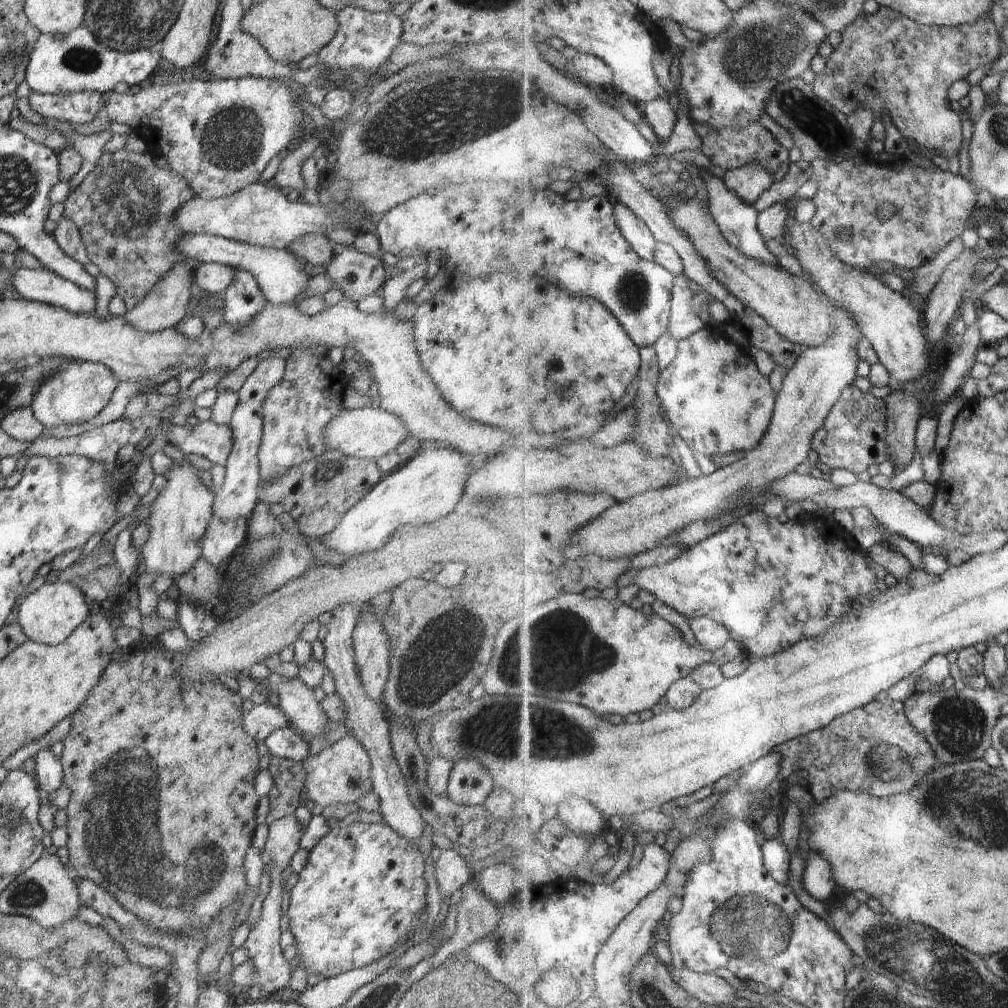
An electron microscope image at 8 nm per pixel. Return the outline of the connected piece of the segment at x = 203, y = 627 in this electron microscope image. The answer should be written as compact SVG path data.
M188 602L178 603L176 620L180 624L190 644L194 640L207 637L218 626L219 617L216 613L207 612L202 606Z

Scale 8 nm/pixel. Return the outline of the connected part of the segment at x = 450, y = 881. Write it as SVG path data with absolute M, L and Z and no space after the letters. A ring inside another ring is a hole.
M442 849L435 863L435 876L442 899L450 897L470 881L472 871L466 866L467 862L458 851Z

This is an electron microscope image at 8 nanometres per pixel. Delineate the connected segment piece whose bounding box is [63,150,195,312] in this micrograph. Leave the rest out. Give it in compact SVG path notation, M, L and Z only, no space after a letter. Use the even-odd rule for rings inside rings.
M118 151L111 155L104 153L97 166L77 186L63 202L63 216L74 222L81 236L89 259L96 264L102 275L116 287L116 292L124 298L127 312L130 312L153 289L153 286L177 262L195 266L177 251L175 240L182 236L173 224L175 212L182 203L194 198L188 183L172 169L160 169L153 165L148 153Z

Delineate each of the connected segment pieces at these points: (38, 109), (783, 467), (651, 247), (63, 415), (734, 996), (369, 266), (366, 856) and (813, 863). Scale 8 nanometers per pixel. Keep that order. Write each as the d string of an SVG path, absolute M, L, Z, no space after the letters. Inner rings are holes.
M32 91L28 98L32 110L48 120L56 118L72 125L84 124L104 113L101 93L82 91L79 93L49 95Z
M836 309L835 319L837 334L833 340L828 345L806 348L785 377L777 398L773 424L756 449L712 475L682 479L665 489L653 490L639 494L629 501L618 502L586 525L565 554L569 558L576 558L580 556L582 548L590 545L590 552L598 552L604 558L632 559L642 552L656 548L660 540L676 530L686 528L698 520L710 520L712 516L715 518L730 501L740 498L744 489L754 492L762 490L765 493L777 480L796 472L800 464L808 460L816 433L822 430L837 402L858 376L861 356L857 348L864 338L862 329L855 316L846 311ZM574 545L580 545L580 548L573 548Z
M616 201L615 213L618 226L629 239L634 250L638 251L642 258L655 260L655 252L659 241L654 236L652 229L645 220L642 220L626 203Z
M66 361L38 387L29 407L34 418L48 429L62 423L81 423L92 420L110 402L118 383L112 371L100 363Z
M672 967L672 972L676 982L706 1004L729 1005L740 999L738 989L714 972L704 974L688 967Z
M344 248L342 252L334 256L324 273L328 274L328 278L343 292L344 299L356 304L361 298L375 295L378 291L386 293L388 281L386 267L381 256L368 256L357 250Z
M354 822L348 827L332 828L325 834L318 844L312 848L308 855L308 861L298 876L296 885L290 890L290 904L285 917L285 928L289 928L294 935L296 944L297 966L306 971L306 974L323 974L326 979L342 974L344 971L357 969L383 956L386 956L392 949L397 947L400 941L405 941L409 932L415 927L422 911L426 911L426 889L424 864L426 858L406 838L400 836L395 830L392 830L385 822L379 823L361 823Z
M810 851L806 859L804 887L817 900L826 901L834 896L839 882L835 875L835 866L826 855Z

